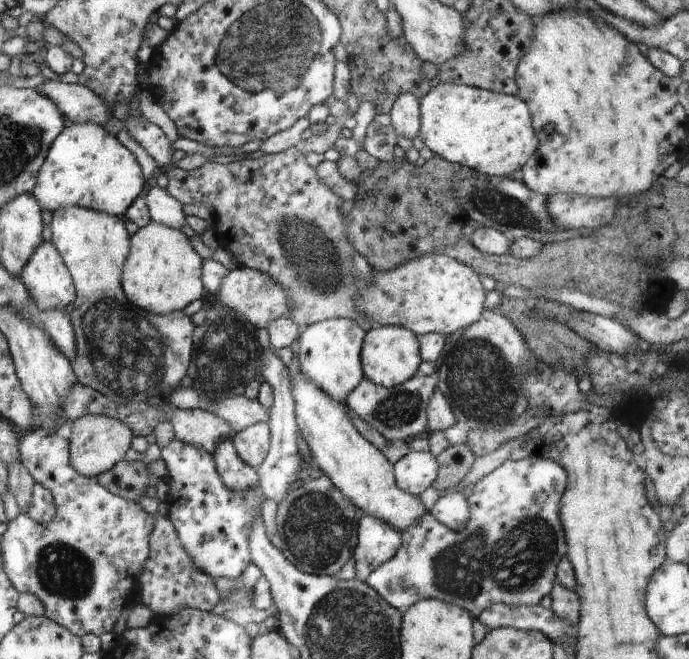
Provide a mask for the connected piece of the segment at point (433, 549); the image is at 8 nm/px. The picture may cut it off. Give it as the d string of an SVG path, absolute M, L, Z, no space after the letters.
M529 455L520 460L508 459L498 468L483 476L474 486L472 495L467 499L469 506L469 519L465 526L460 530L450 530L443 525L438 519L435 519L430 512L415 521L412 526L408 527L406 532L401 534L401 545L396 554L383 565L380 565L365 580L368 586L371 586L390 606L399 610L403 615L410 606L420 602L421 599L436 599L442 602L454 603L467 610L475 620L479 614L489 606L504 603L512 606L520 605L538 605L546 595L551 593L557 580L557 566L562 557L566 557L567 542L562 521L559 519L559 510L561 507L561 498L567 485L567 472L556 461L542 458L538 455Z

